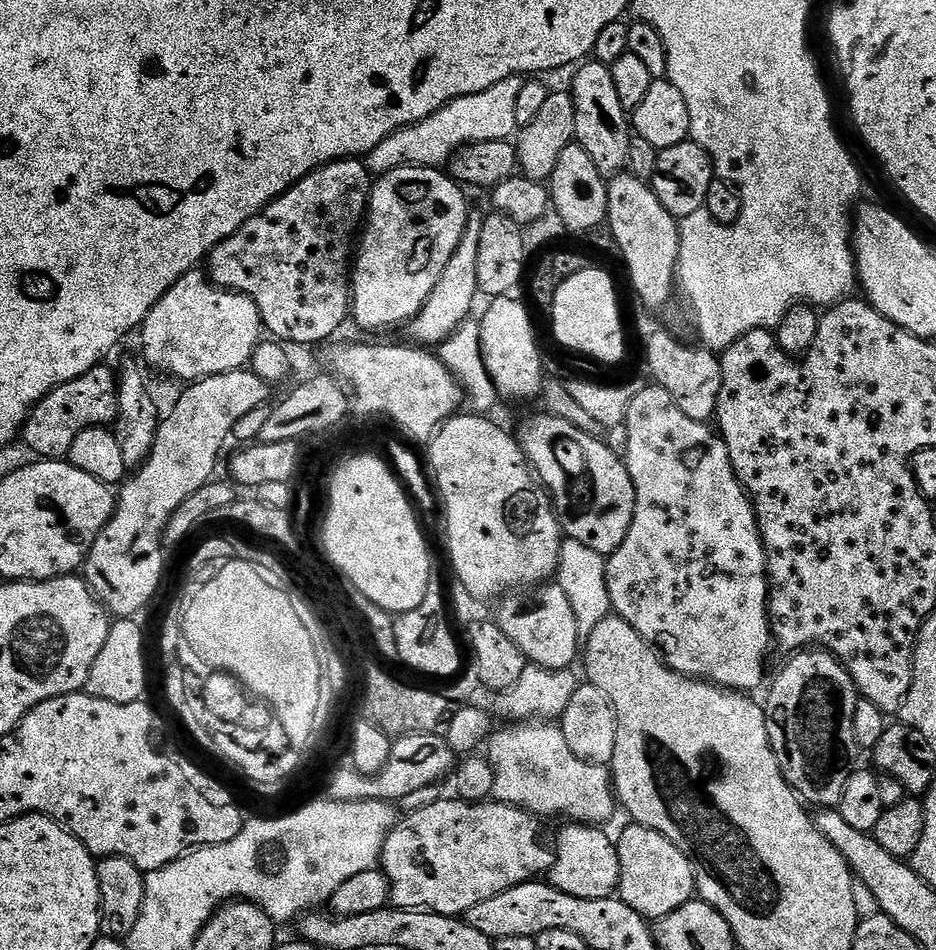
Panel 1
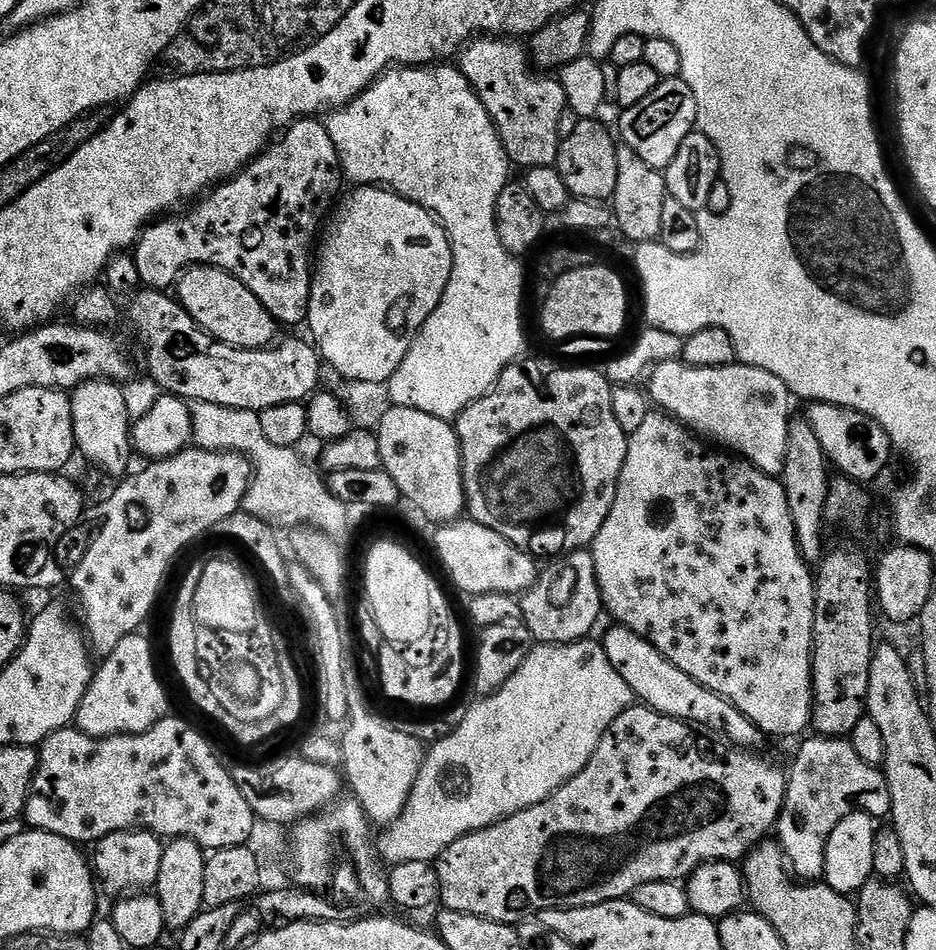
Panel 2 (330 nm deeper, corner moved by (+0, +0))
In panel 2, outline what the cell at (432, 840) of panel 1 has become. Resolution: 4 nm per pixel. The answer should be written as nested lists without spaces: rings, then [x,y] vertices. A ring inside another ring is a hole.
[[[633,706],[628,708],[602,734],[602,742],[598,742],[598,750],[586,762],[586,766],[568,784],[562,785],[550,798],[538,802],[538,806],[530,806],[518,814],[508,816],[496,824],[486,826],[477,832],[466,834],[458,838],[434,863],[438,874],[440,887],[439,903],[449,912],[470,914],[483,920],[493,920],[499,924],[519,925],[529,919],[533,914],[539,914],[551,908],[577,908],[578,906],[598,906],[602,902],[622,900],[631,897],[638,886],[646,886],[646,882],[662,882],[663,880],[683,881],[692,875],[698,866],[709,864],[715,860],[729,862],[743,861],[757,845],[769,839],[770,833],[775,829],[776,819],[784,805],[784,792],[788,789],[785,769],[780,769],[772,760],[763,760],[756,756],[755,751],[745,750],[735,746],[724,748],[711,748],[703,744],[694,731],[693,725],[684,724],[681,720],[666,718],[666,714],[658,714],[653,708]]]

